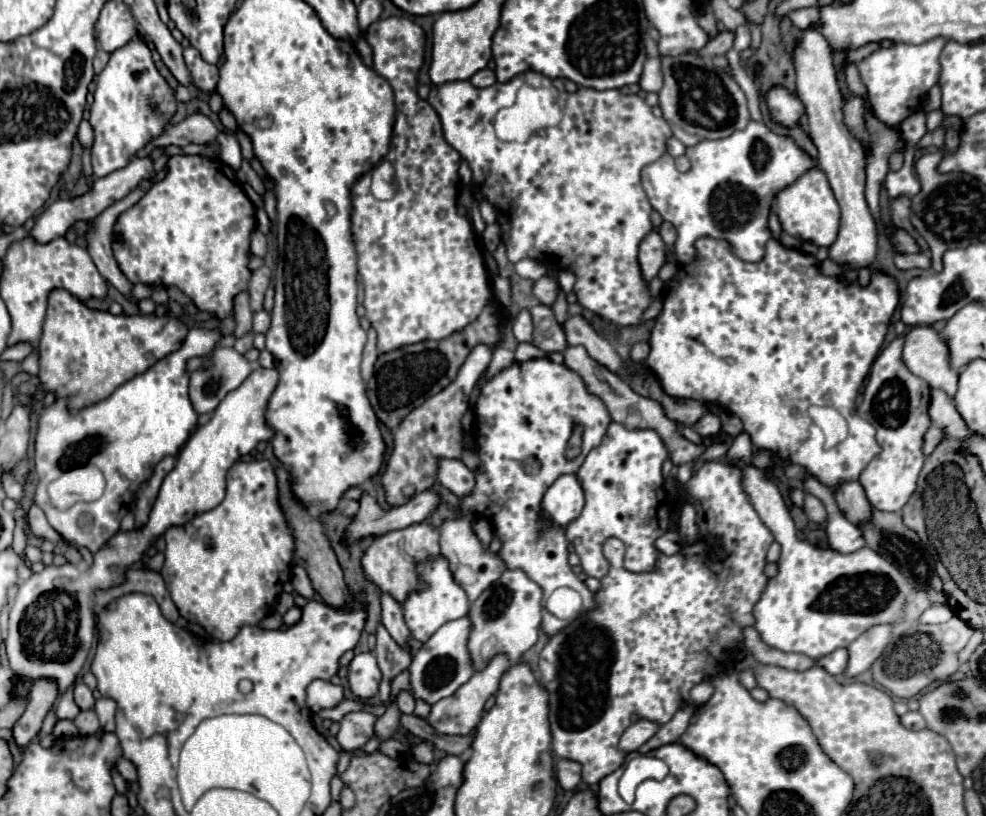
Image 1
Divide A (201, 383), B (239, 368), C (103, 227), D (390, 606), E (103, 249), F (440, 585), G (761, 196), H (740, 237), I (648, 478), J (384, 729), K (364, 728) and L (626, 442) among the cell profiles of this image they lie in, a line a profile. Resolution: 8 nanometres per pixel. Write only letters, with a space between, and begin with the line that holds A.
A B
C E
D
F
G H
I L
J
K

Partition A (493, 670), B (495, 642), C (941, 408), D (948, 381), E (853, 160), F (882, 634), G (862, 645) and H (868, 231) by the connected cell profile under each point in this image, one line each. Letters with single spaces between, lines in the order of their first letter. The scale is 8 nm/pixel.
A
B
C
D
E H
F G

